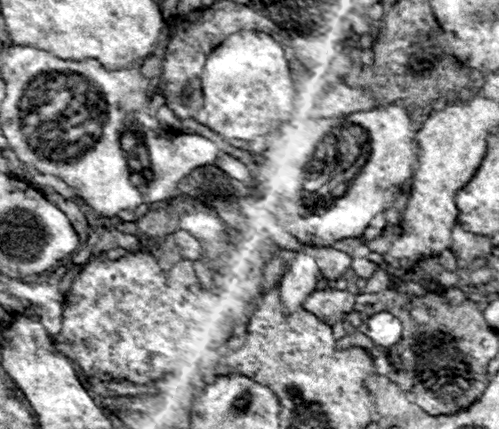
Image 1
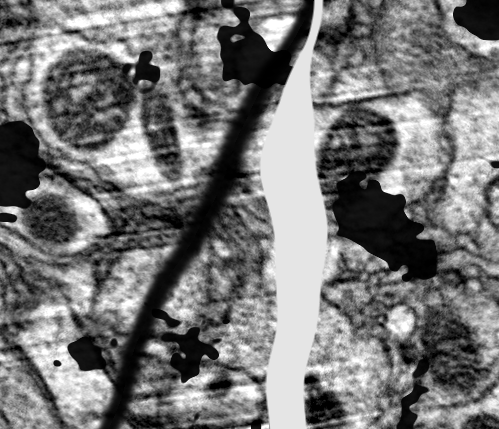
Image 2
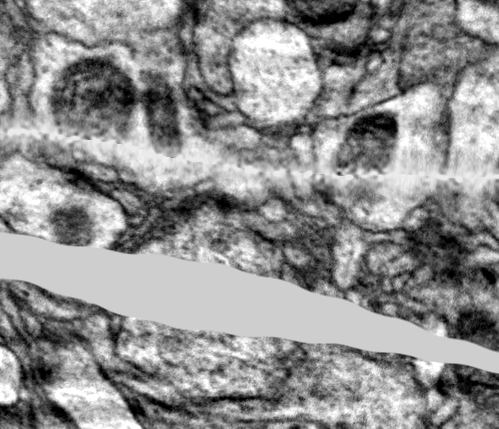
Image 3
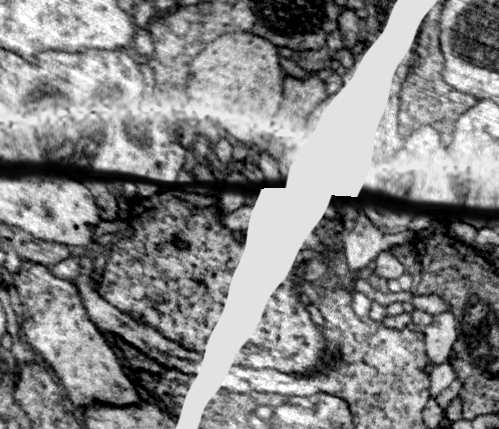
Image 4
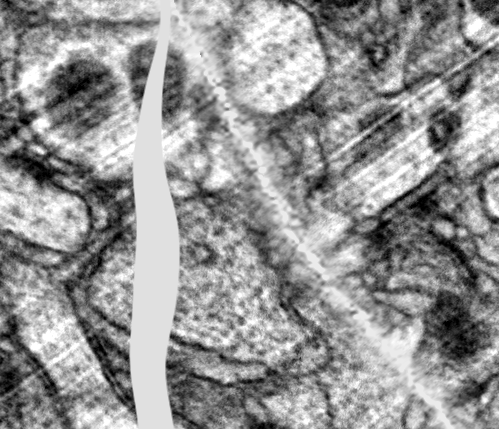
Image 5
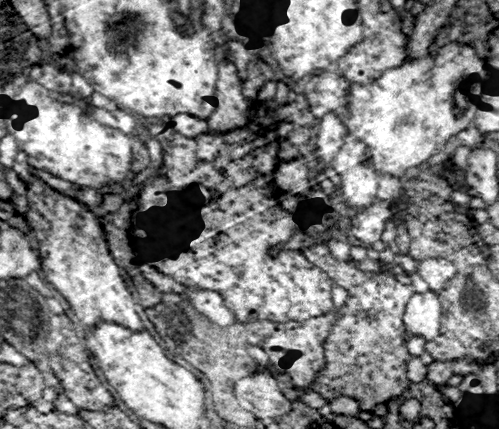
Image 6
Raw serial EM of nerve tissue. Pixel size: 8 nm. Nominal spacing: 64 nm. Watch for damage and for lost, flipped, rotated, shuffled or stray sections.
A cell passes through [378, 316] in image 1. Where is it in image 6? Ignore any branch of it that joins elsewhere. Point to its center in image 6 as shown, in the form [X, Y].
[423, 313]

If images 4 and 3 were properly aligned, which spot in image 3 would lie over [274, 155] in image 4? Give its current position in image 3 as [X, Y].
[306, 136]

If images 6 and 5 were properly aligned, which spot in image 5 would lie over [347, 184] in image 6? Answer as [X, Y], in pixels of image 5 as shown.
[320, 220]

